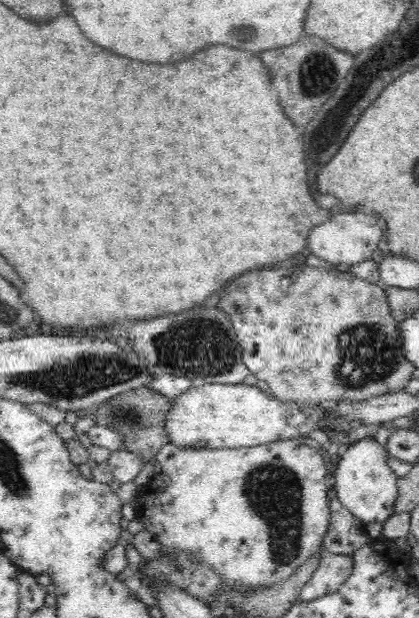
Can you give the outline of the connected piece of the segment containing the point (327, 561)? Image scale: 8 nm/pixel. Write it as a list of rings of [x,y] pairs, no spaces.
[[[327,553],[314,575],[299,591],[297,601],[308,602],[335,592],[352,575],[352,569],[354,569],[354,558],[350,554]]]

